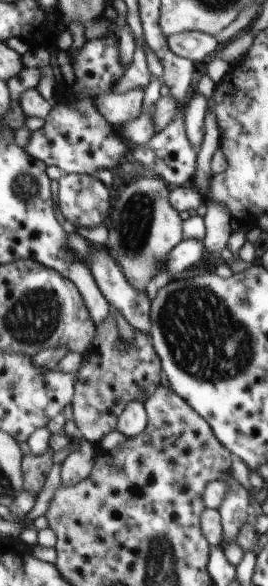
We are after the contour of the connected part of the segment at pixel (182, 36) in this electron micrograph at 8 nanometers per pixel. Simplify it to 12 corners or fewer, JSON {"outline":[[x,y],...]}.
{"outline":[[198,31],[166,38],[175,55],[203,62],[219,47],[215,36]]}

